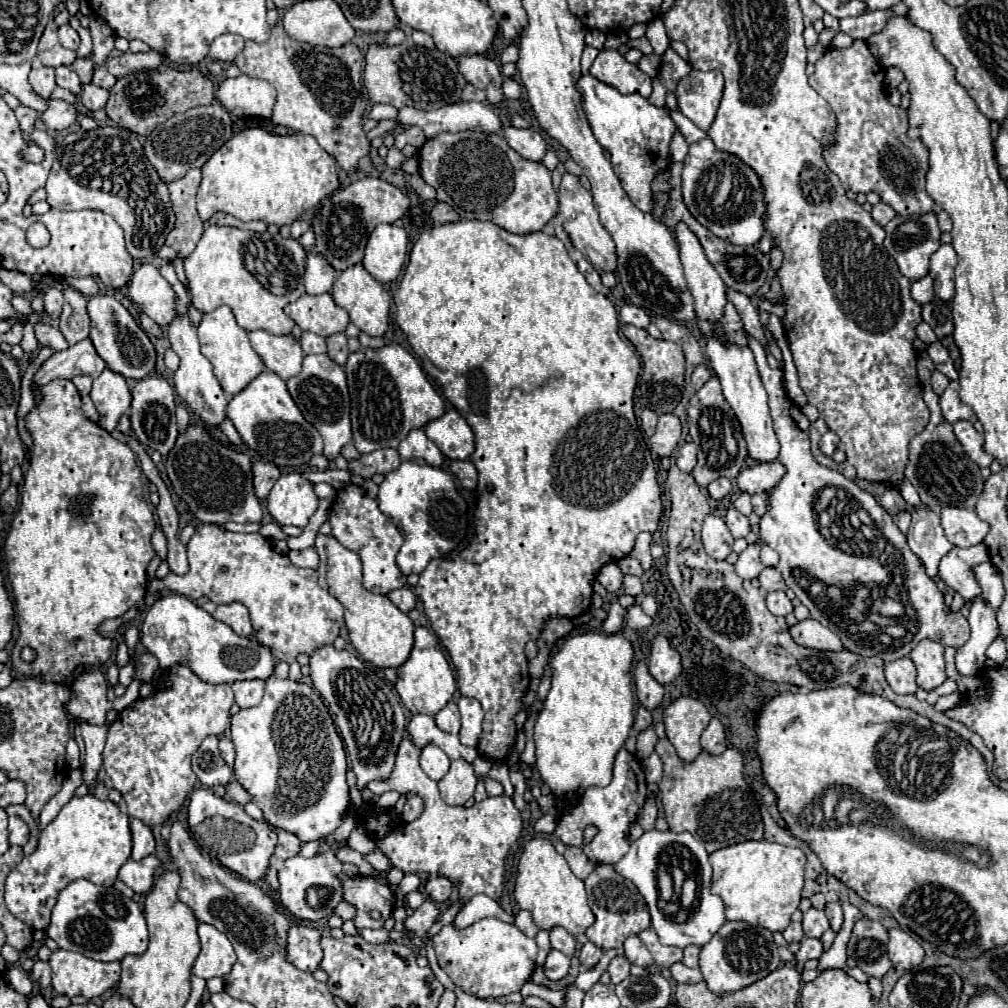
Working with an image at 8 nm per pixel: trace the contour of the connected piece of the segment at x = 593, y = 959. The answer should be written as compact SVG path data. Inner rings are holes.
M587 942L583 948L581 948L581 954L579 954L579 960L583 966L595 966L601 958L603 950L597 948L593 942Z

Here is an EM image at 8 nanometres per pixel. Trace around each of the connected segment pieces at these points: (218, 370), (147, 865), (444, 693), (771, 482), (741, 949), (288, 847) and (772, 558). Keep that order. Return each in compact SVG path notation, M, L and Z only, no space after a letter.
M221 306L209 314L203 314L203 320L197 328L197 334L199 334L201 354L213 364L213 374L217 376L217 380L227 396L239 394L253 378L257 378L265 370L263 360L251 348L247 330L243 330L237 324L229 306Z
M147 856L139 862L135 860L127 860L121 870L119 870L119 880L125 882L133 892L137 894L145 894L153 888L155 882L155 870L159 868L159 858L157 856Z
M419 626L415 630L415 646L409 656L409 660L397 668L397 692L401 696L401 702L413 712L413 714L431 714L435 716L455 694L455 676L453 670L445 658L443 646L435 632L431 632L425 626Z
M759 464L750 468L743 468L737 476L737 488L747 494L759 494L771 490L785 474L783 464Z
M725 922L721 930L711 938L709 944L701 948L699 968L703 978L713 994L731 994L753 982L765 978L781 964L777 944L773 942L773 934L767 928L751 926L747 922Z
M277 830L277 836L279 836L279 842L277 842L277 848L275 848L275 856L281 858L281 860L287 860L287 858L293 858L299 854L301 850L301 840L295 836L295 834L289 834L285 830Z
M761 544L761 562L763 562L763 566L777 566L779 554L775 550L771 550L767 544Z

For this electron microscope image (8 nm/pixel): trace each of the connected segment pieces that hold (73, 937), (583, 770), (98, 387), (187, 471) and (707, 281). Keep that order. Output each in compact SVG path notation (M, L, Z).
M75 880L59 892L57 904L51 910L47 936L63 950L73 950L101 962L123 960L127 954L143 954L149 944L145 916L137 902L115 892L113 886L97 886L89 880Z
M583 632L567 636L561 650L551 658L551 690L543 712L535 720L533 742L537 746L537 770L541 780L559 798L579 796L585 788L607 786L611 782L615 754L623 748L635 720L635 700L631 688L633 646L621 634Z
M105 368L97 380L93 380L91 398L95 408L99 410L99 424L113 432L117 426L117 420L121 414L125 414L131 406L131 392L127 388L127 382L121 374Z
M191 424L187 432L177 438L175 448L167 456L165 468L173 490L189 504L199 522L261 522L263 510L253 492L253 472L249 456L215 442L203 426Z
M677 222L673 228L673 236L677 240L679 252L681 252L681 262L683 262L683 274L687 280L687 288L695 298L695 310L697 310L697 318L699 320L721 320L723 316L723 308L727 304L727 296L725 296L725 284L721 280L721 276L717 274L717 270L711 266L711 262L707 260L703 246L699 244L697 236L689 230L689 226L685 222Z

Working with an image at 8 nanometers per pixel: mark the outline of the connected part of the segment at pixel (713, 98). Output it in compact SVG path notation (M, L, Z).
M691 70L679 80L675 94L679 110L701 130L707 130L723 96L723 74L719 70Z

